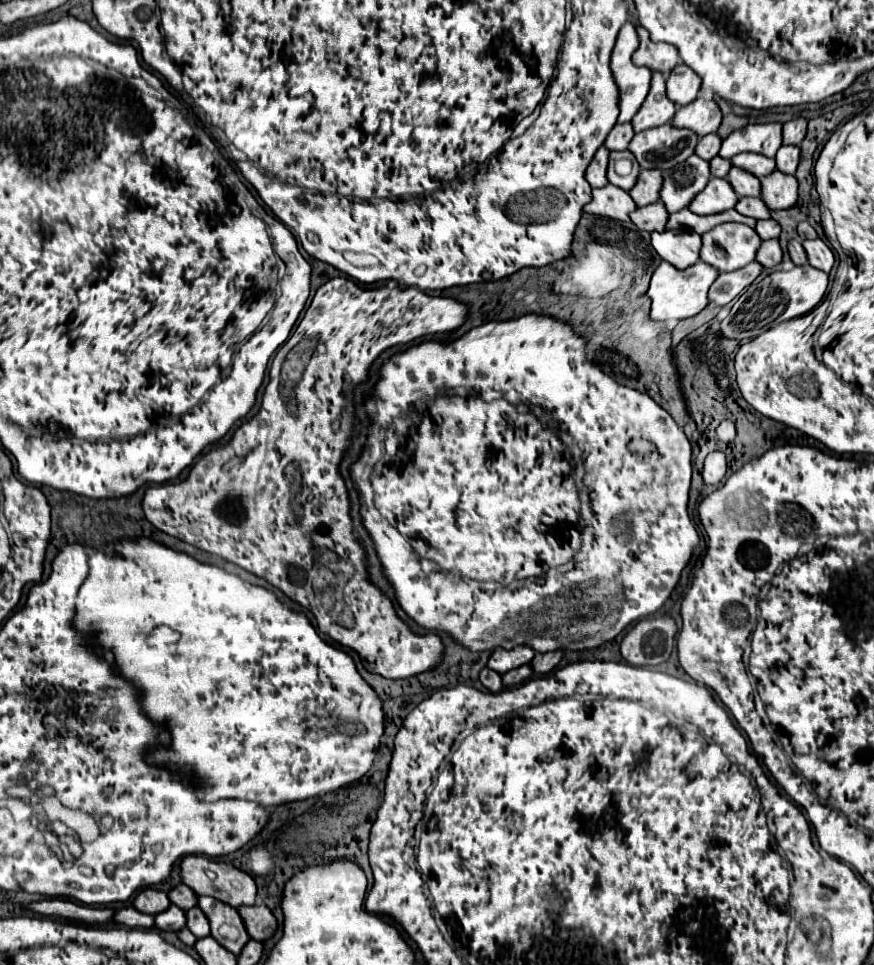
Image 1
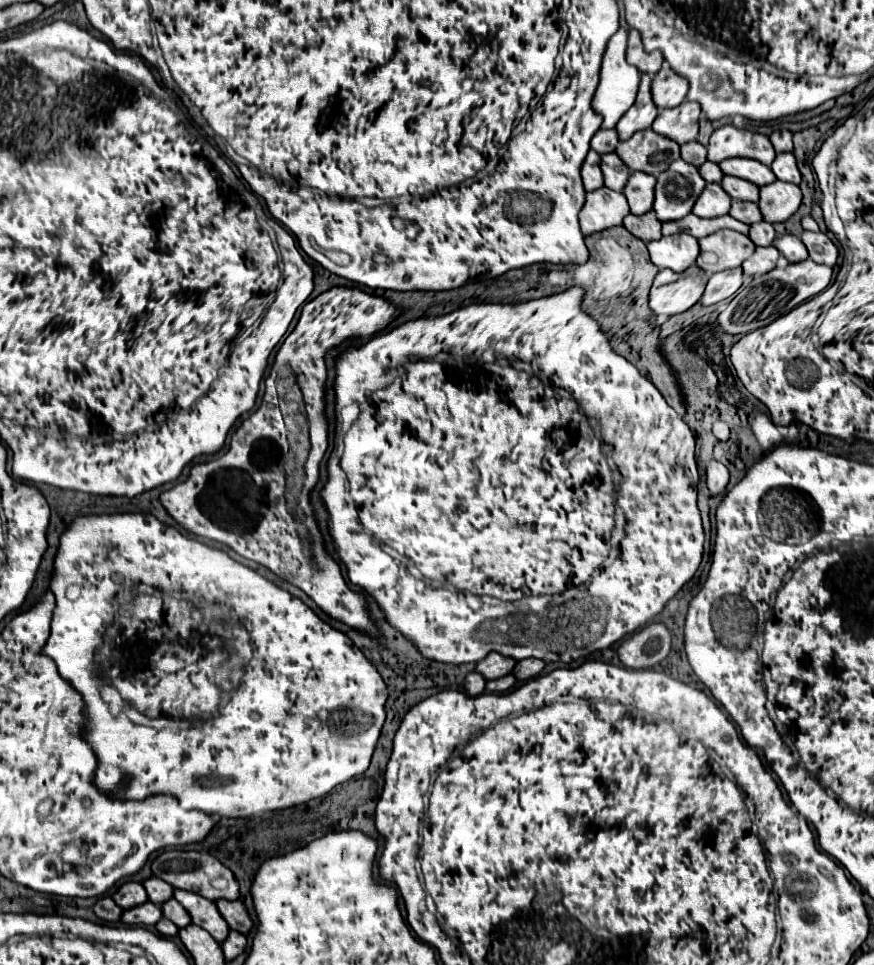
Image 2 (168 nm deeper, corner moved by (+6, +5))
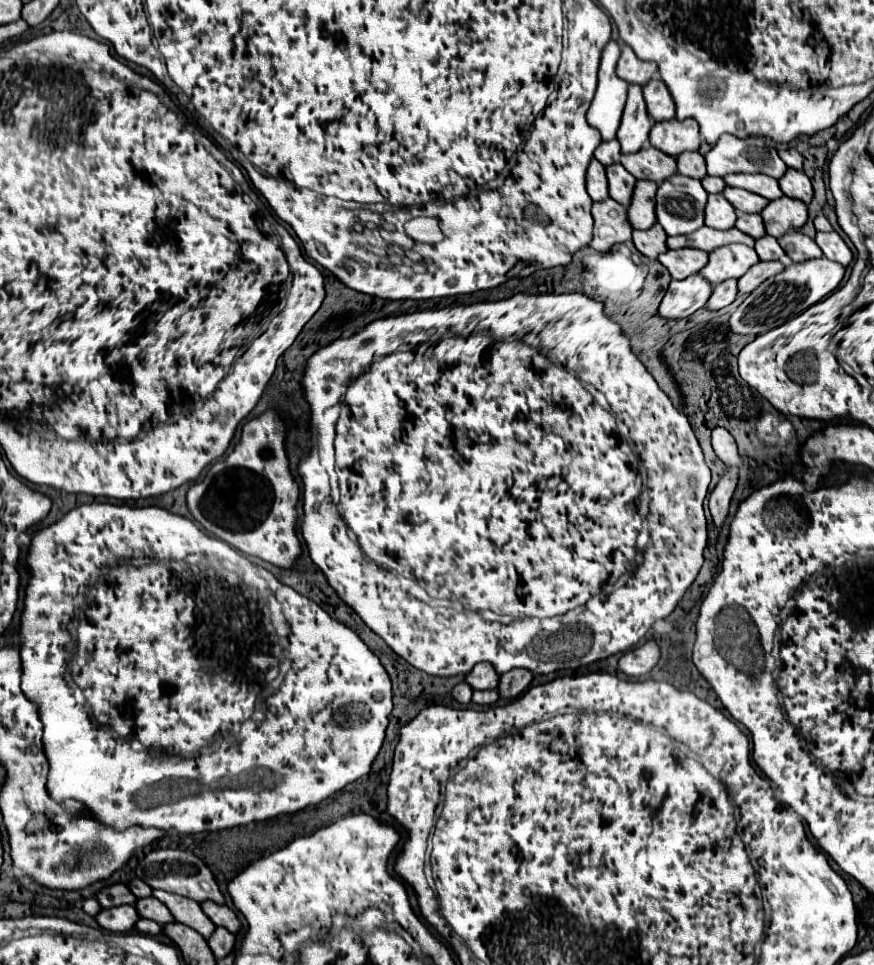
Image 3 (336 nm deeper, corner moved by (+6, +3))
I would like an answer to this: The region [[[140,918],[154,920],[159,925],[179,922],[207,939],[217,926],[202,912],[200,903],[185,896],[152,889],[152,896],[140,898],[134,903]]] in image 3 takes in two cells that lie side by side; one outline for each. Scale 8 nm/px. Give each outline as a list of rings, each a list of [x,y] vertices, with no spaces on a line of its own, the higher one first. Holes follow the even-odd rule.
[[[152,889],[152,896],[165,904],[168,911],[174,916],[174,921],[189,926],[192,930],[207,939],[217,926],[214,926],[208,916],[202,912],[200,903],[185,896],[165,892],[164,890]]]
[[[153,896],[137,899],[134,906],[140,918],[154,920],[159,925],[174,922],[174,916],[168,911],[165,904],[161,904],[160,900],[153,898]]]

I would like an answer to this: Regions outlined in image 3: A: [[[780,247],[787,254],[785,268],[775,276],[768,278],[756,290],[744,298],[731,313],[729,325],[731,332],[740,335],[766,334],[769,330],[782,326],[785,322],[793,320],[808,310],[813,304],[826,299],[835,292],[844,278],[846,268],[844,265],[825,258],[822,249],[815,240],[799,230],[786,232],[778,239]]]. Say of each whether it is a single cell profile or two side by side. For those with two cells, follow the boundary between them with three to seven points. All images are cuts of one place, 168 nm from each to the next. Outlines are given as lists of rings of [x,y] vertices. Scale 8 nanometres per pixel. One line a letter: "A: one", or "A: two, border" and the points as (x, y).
A: two, border (822, 256), (806, 259), (790, 263)

